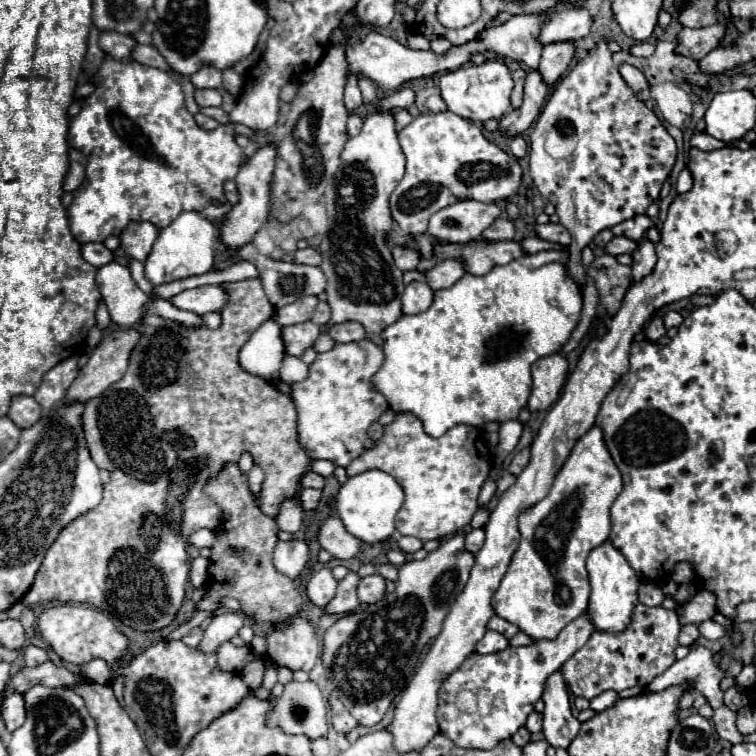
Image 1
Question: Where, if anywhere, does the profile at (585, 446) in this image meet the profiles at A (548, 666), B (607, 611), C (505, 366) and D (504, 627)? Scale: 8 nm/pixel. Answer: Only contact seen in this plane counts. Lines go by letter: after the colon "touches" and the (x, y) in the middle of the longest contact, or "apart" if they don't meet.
A: touches (561, 630)
B: touches (588, 573)
C: apart
D: touches (508, 621)

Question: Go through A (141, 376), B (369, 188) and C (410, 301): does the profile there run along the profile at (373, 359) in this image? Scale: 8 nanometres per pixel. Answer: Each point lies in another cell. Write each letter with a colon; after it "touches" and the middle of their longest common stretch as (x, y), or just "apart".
A: touches (297, 428)
B: touches (373, 341)
C: apart

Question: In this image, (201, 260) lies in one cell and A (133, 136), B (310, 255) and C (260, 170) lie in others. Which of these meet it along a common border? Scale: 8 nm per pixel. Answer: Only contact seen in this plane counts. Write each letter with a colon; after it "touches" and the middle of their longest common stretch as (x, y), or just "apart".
A: touches (193, 211)
B: apart
C: touches (218, 237)

